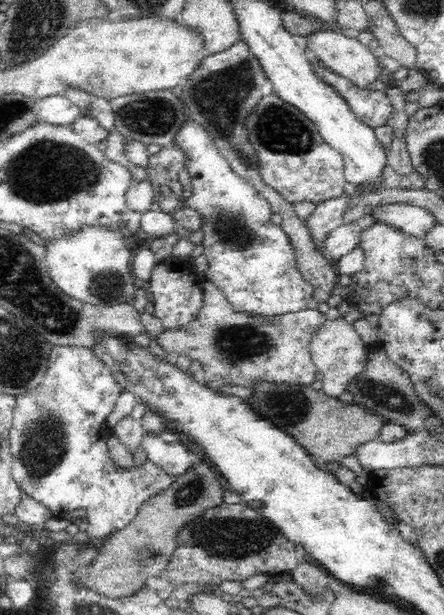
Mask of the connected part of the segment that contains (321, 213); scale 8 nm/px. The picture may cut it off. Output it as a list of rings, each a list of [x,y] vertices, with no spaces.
[[[344,192],[341,197],[319,203],[304,221],[319,252],[324,252],[326,249],[326,240],[334,229],[345,224],[343,217],[349,205],[348,199],[349,195]]]

